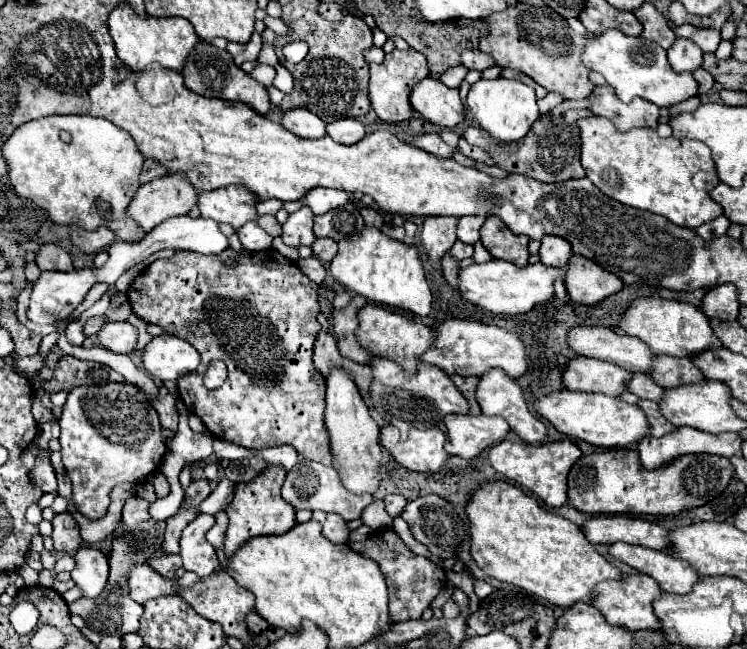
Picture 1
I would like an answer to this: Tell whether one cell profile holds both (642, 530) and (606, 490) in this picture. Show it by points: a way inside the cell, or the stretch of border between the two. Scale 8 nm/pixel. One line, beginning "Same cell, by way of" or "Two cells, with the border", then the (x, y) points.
Two cells, with the border (591, 516), (595, 516), (597, 514), (625, 514), (627, 516), (636, 516)

